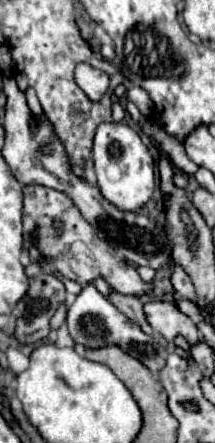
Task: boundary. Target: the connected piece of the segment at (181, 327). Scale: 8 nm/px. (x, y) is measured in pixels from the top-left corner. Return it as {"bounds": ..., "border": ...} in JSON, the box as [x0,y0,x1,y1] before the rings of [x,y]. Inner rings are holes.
{"bounds":[145,301,199,345],"border":[[[149,301],[145,303],[145,315],[151,327],[163,335],[167,341],[173,341],[175,335],[183,335],[191,345],[199,341],[199,331],[195,323],[179,311],[173,301]]]}

